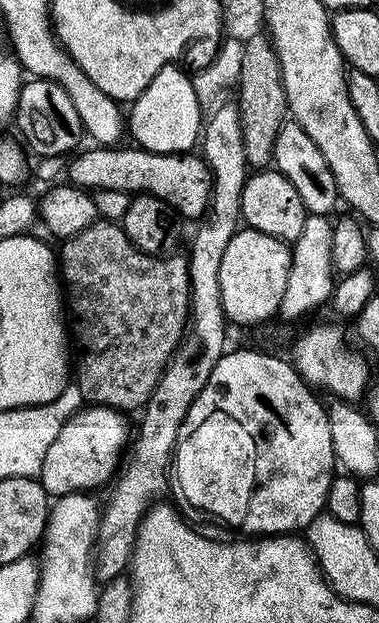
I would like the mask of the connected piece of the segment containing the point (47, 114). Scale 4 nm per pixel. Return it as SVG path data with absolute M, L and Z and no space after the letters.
M45 78L29 79L22 84L17 99L16 121L16 132L23 138L24 144L39 157L67 155L80 137L83 137L81 120L66 89Z

